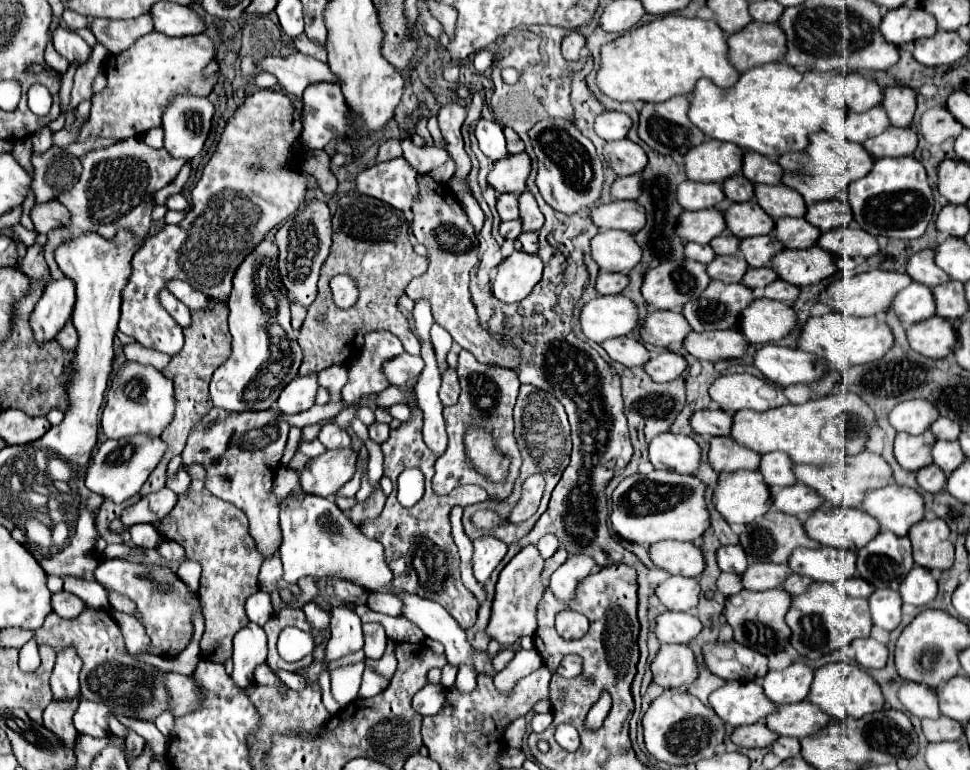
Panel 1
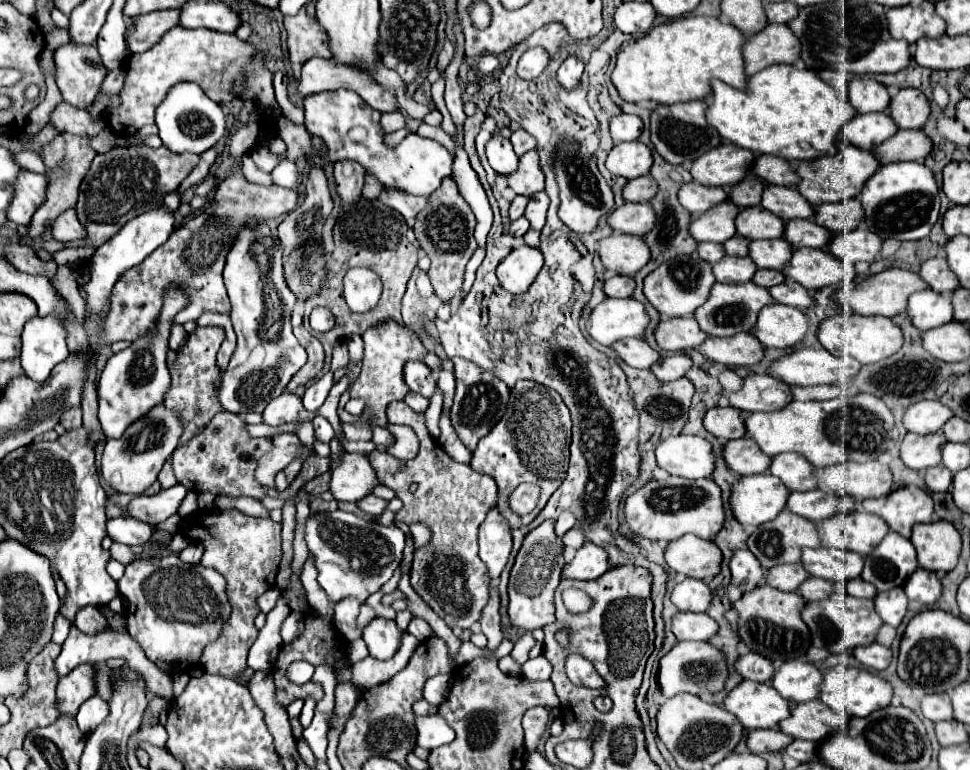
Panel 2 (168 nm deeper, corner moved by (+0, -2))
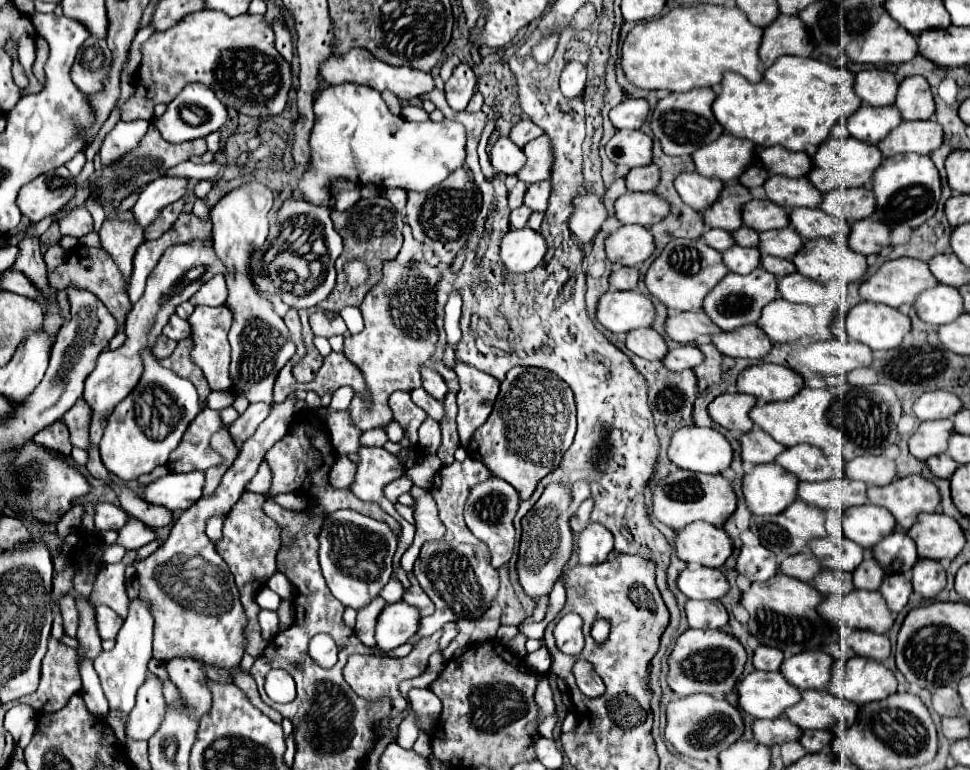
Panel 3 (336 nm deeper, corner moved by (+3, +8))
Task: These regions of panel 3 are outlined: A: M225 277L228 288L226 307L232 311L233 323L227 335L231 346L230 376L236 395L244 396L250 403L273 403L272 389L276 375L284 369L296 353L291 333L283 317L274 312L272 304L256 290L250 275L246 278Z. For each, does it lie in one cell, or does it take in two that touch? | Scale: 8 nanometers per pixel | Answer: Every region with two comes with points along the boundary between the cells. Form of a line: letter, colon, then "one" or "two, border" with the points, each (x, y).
A: one

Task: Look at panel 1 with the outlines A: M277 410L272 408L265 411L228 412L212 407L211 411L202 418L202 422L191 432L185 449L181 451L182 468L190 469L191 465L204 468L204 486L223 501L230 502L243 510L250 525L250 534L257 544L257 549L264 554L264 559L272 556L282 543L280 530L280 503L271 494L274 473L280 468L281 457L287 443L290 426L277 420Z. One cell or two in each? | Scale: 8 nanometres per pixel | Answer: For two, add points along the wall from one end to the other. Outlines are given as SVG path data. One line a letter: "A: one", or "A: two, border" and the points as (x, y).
A: one

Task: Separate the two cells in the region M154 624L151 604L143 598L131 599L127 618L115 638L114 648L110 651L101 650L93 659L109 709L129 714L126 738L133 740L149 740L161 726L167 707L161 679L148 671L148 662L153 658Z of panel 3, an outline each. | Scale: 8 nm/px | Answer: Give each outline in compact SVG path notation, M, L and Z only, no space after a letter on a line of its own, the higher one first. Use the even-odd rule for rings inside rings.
M143 598L131 599L127 618L115 638L116 643L110 651L101 650L93 659L94 669L100 677L101 685L109 709L130 713L137 702L137 692L149 675L148 662L153 658L153 629L155 620L151 612L151 604Z
M149 673L137 692L137 702L127 719L126 738L147 741L161 726L167 703L161 679Z

